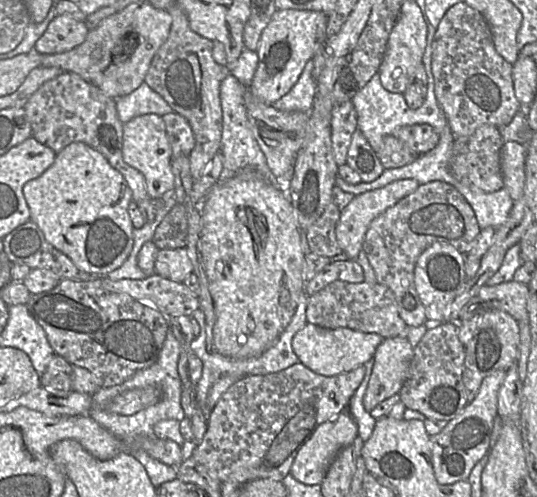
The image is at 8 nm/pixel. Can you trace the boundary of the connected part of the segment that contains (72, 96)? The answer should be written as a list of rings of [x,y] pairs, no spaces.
[[[63,71],[63,73],[56,78],[42,84],[27,101],[24,109],[31,125],[31,137],[36,139],[39,143],[51,148],[54,152],[60,152],[73,142],[82,142],[101,153],[109,164],[122,174],[132,191],[132,201],[136,203],[145,214],[147,222],[153,221],[157,211],[164,208],[164,198],[151,198],[147,193],[143,174],[129,166],[123,160],[122,142],[124,123],[118,117],[116,99],[105,96],[99,88],[94,86],[90,81],[81,78],[78,74]]]

